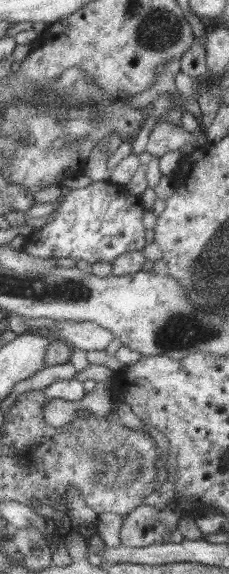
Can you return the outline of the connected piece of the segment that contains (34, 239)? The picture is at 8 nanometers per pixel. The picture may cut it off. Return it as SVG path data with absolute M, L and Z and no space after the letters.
M111 181L92 182L88 187L74 189L61 199L53 212L53 218L43 227L35 228L25 236L25 243L21 250L36 258L70 258L72 260L84 260L94 266L96 262L114 262L127 252L141 251L146 246L144 238L144 224L142 217L148 208L144 205L141 196L128 193L127 187Z

